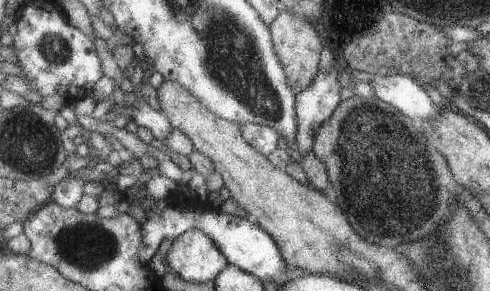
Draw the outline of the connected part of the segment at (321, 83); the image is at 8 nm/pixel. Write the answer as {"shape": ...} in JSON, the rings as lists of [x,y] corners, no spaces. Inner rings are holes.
{"shape":[[[332,66],[329,72],[319,73],[310,87],[298,94],[297,140],[304,158],[313,151],[322,124],[334,115],[335,109],[342,102],[339,72],[341,71]]]}

